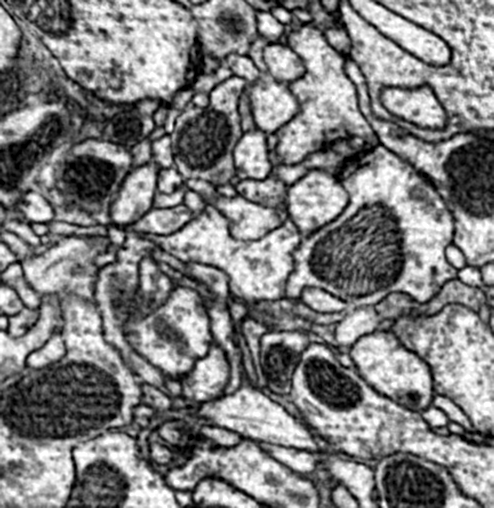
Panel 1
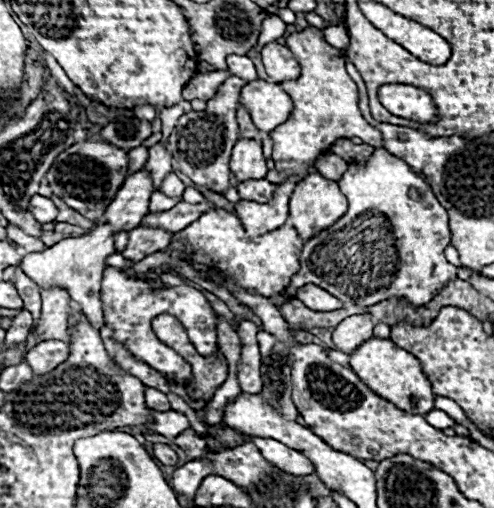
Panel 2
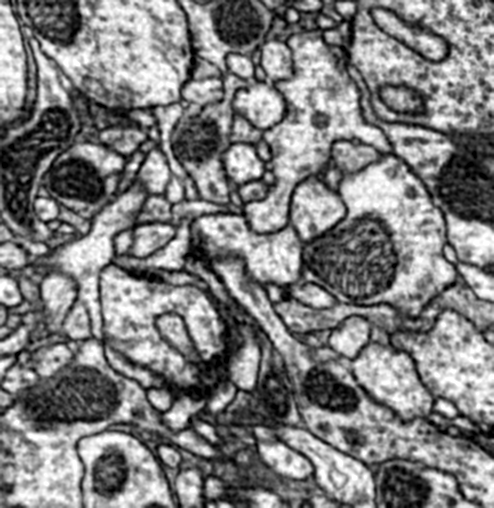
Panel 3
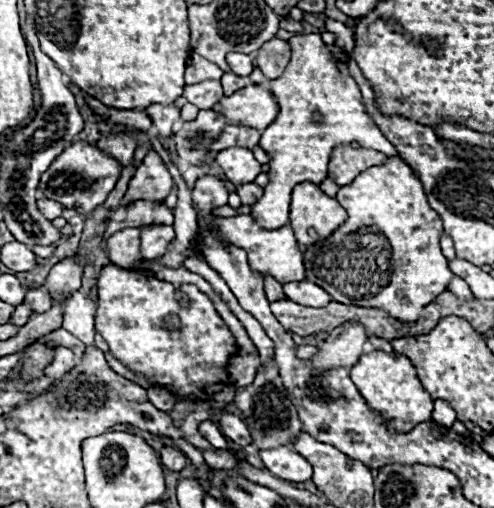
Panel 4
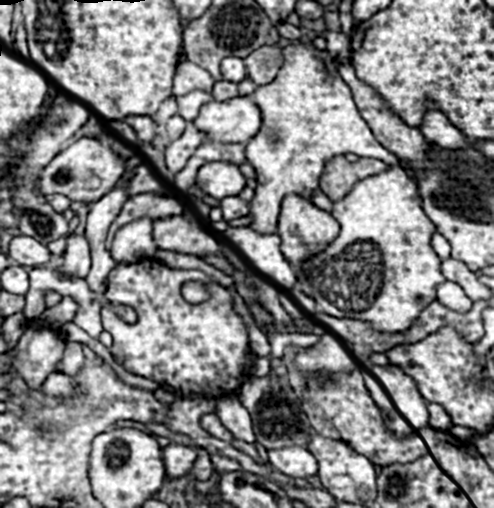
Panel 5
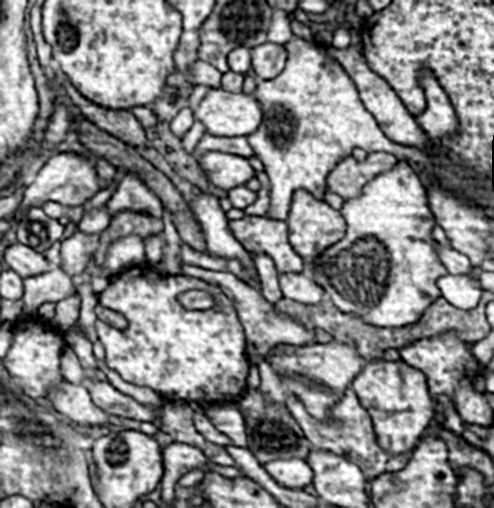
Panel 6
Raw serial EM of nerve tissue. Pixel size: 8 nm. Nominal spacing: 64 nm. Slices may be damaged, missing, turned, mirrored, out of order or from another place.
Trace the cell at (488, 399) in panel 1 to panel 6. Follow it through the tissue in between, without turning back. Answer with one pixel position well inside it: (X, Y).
(450, 369)

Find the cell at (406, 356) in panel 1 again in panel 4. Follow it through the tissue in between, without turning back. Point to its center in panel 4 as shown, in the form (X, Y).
(390, 383)

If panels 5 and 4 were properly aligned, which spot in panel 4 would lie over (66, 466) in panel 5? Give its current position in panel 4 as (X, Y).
(64, 468)

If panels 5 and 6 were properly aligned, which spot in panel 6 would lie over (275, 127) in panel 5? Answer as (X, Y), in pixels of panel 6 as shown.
(283, 119)

